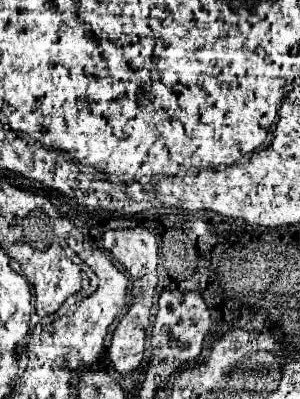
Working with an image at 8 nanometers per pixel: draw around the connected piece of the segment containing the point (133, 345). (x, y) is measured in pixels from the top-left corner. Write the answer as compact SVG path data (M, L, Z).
M130 303L126 315L120 319L112 345L108 349L108 357L114 363L118 373L128 373L132 369L132 361L142 361L144 357L144 335L150 319L150 307L142 303Z

